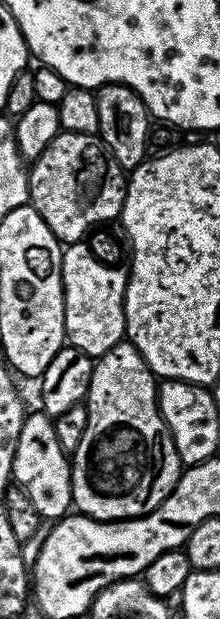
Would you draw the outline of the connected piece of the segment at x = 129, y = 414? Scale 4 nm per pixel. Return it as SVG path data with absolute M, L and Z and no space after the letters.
M126 339L120 341L118 345L115 345L109 351L105 351L105 355L101 355L95 361L95 370L91 376L91 382L87 388L87 396L85 398L87 407L85 431L73 451L71 463L71 500L74 508L82 516L92 517L94 521L128 521L134 517L143 517L147 513L152 513L174 491L175 485L179 482L179 474L181 472L179 452L175 446L175 440L171 438L171 431L168 429L166 420L161 412L161 401L157 396L157 385L155 389L155 384L157 384L157 378L147 365L145 358L139 354L138 347Z

